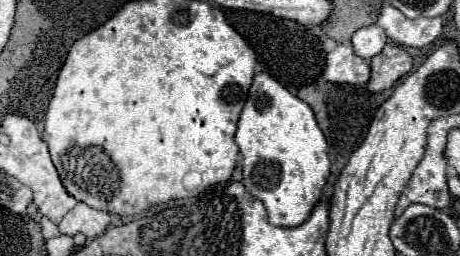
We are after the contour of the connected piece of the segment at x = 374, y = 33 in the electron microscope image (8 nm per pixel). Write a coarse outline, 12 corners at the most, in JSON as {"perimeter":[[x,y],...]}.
{"perimeter":[[379,25],[353,35],[359,57],[371,59],[385,47],[387,35]]}

